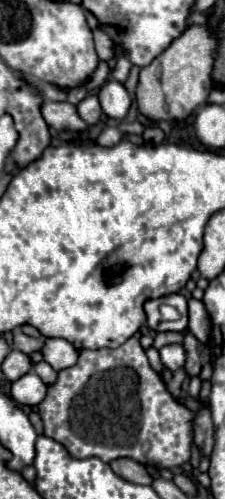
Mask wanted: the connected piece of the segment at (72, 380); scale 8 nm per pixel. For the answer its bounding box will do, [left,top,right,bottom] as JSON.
[38,338,192,468]

